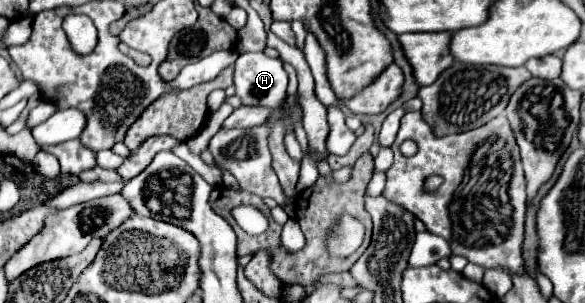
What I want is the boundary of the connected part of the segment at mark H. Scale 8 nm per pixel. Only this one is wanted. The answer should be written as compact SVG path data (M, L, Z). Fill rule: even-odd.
M240 52L236 60L234 84L236 84L236 96L240 96L242 104L246 106L282 108L287 95L288 74L282 68L280 58L268 58L262 52Z

